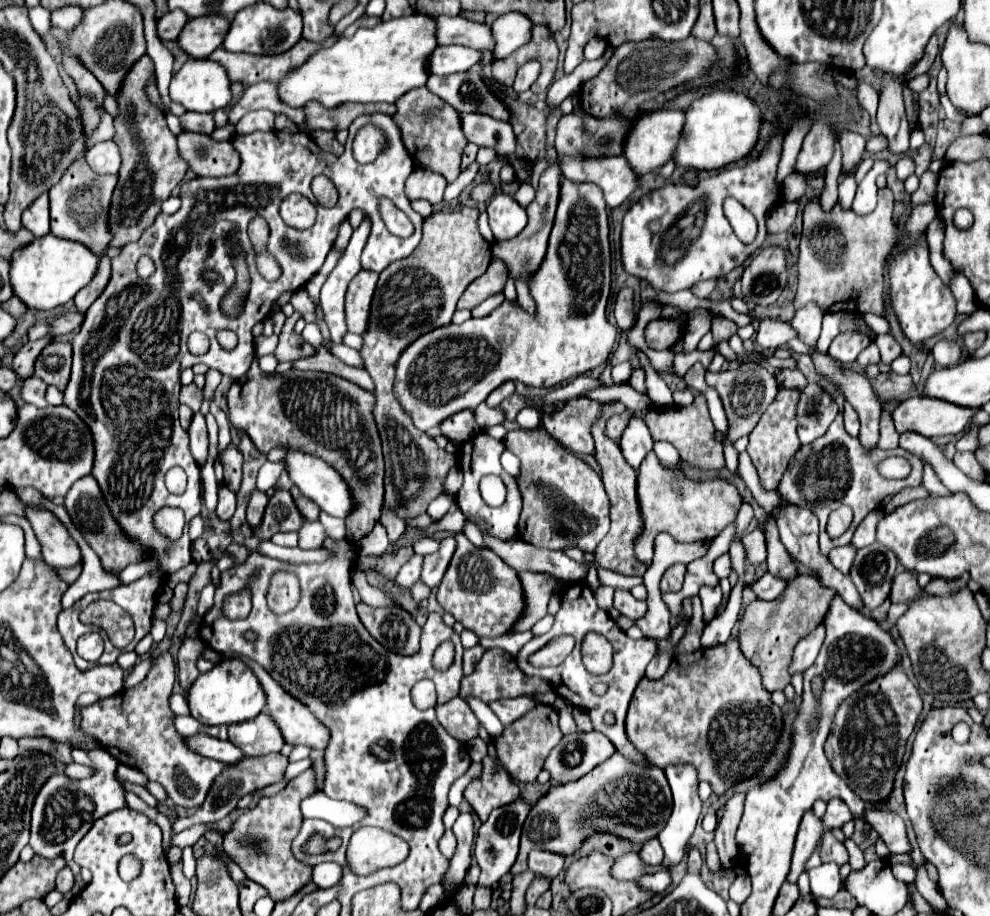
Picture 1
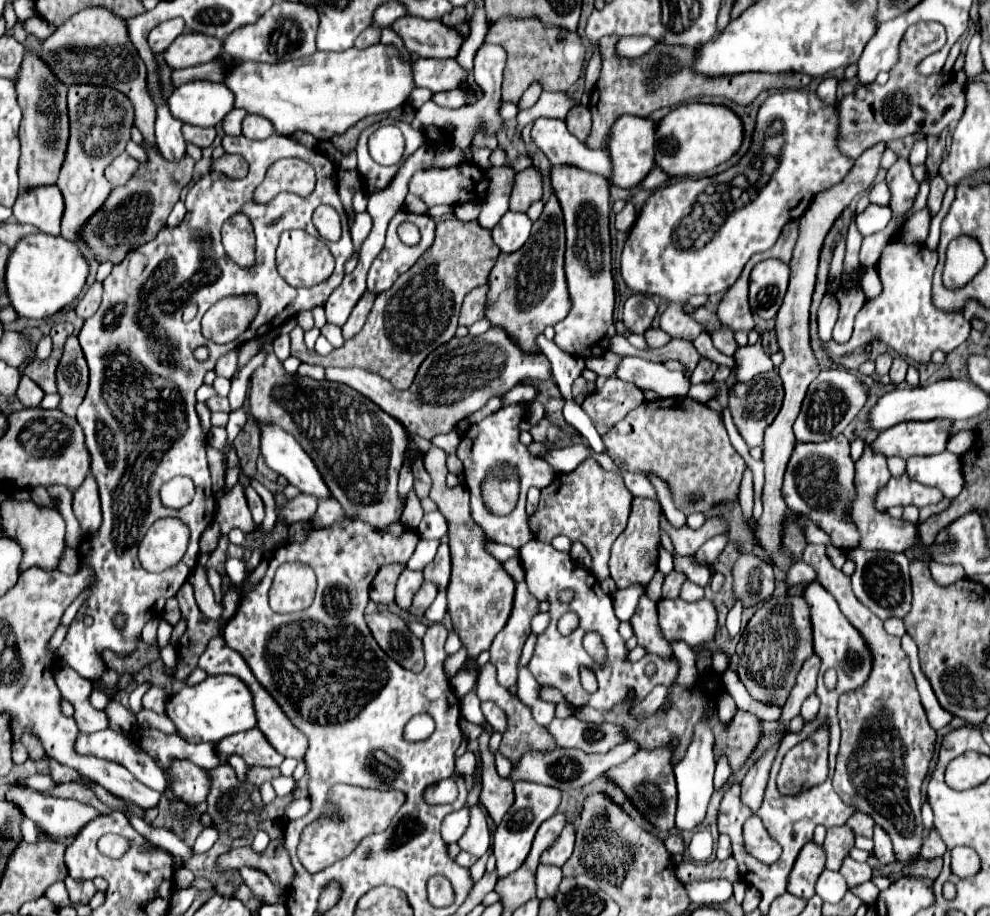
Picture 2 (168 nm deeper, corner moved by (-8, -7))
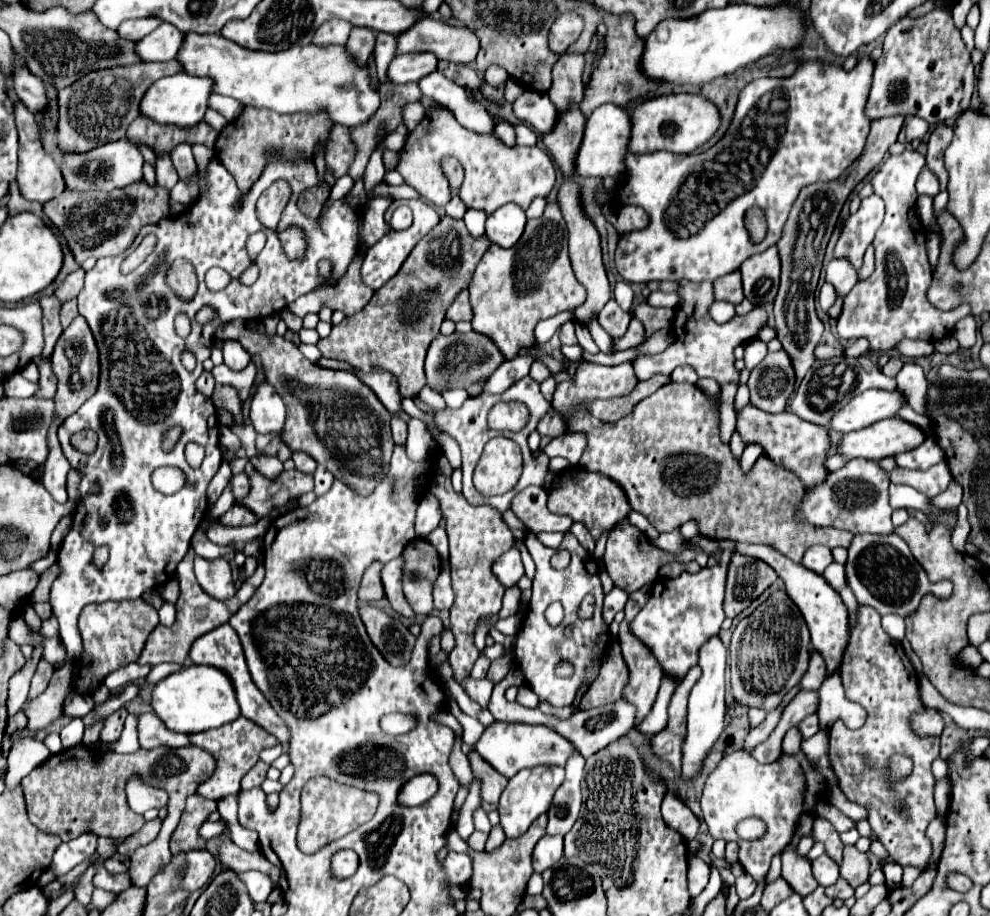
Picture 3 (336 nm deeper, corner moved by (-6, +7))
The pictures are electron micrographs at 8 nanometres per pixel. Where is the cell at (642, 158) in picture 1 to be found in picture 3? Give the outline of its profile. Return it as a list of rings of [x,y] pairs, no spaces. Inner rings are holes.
[[[607,103],[607,105],[601,105],[599,109],[595,109],[591,113],[591,117],[587,119],[583,145],[581,145],[579,157],[577,157],[577,175],[603,177],[603,179],[623,175],[629,139],[631,139],[631,115],[625,109],[621,109],[613,103]]]

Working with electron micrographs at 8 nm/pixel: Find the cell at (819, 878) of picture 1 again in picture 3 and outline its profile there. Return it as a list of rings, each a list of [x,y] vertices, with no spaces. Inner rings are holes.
[[[821,855],[821,857],[813,859],[811,865],[813,865],[813,875],[815,875],[819,885],[829,887],[829,885],[837,883],[837,879],[839,879],[839,865],[831,857]]]

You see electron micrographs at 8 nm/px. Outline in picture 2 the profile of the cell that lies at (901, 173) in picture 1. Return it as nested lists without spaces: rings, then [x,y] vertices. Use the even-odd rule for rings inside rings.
[[[919,139],[919,141],[915,141],[913,147],[911,147],[909,163],[911,163],[911,165],[925,163],[925,157],[927,157],[927,141],[925,141],[925,139]]]

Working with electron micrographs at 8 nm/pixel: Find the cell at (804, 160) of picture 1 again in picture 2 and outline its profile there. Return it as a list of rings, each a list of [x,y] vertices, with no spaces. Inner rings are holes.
[[[917,23],[909,27],[899,43],[899,61],[891,69],[885,85],[859,87],[839,101],[839,149],[857,159],[865,149],[881,141],[903,139],[907,135],[939,135],[965,113],[965,87],[955,81],[953,71],[933,75],[917,73],[917,63],[945,45],[945,27],[939,23]]]

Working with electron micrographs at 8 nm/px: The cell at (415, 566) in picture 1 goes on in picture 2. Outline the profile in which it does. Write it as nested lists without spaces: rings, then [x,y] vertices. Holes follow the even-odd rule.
[[[405,569],[399,575],[397,587],[395,587],[395,603],[399,605],[399,609],[409,609],[411,607],[411,599],[415,595],[415,591],[421,587],[421,583],[423,583],[423,573],[421,571]]]

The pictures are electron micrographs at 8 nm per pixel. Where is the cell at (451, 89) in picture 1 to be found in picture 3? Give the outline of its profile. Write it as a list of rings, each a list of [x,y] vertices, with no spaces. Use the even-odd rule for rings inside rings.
[[[439,71],[423,77],[419,87],[425,97],[435,99],[437,103],[451,109],[456,120],[466,129],[478,134],[488,134],[493,131],[494,123],[480,97],[473,91],[455,85]]]

